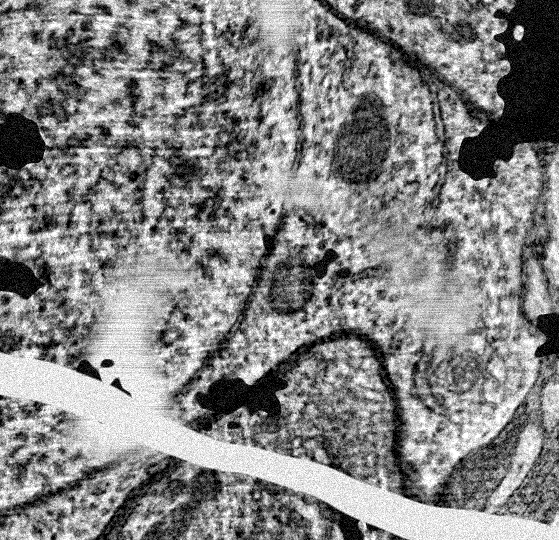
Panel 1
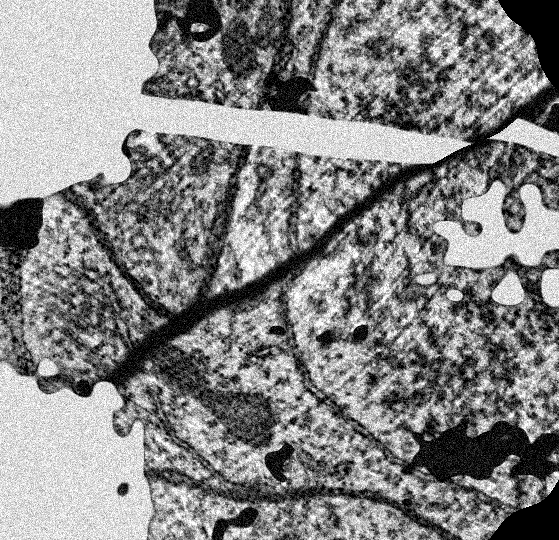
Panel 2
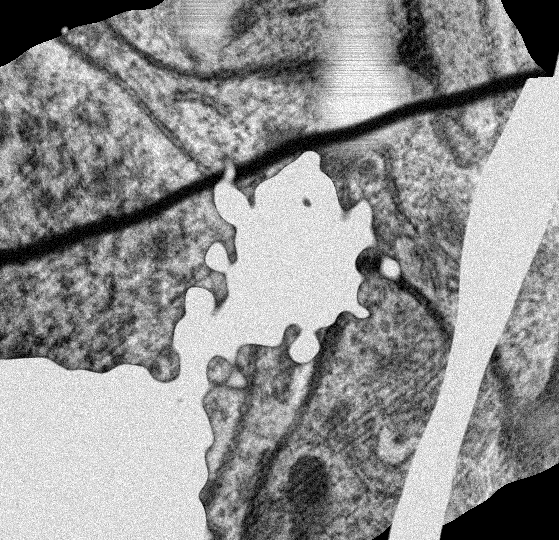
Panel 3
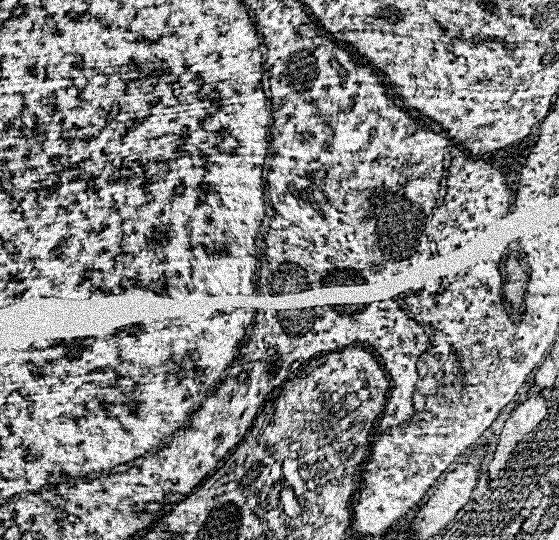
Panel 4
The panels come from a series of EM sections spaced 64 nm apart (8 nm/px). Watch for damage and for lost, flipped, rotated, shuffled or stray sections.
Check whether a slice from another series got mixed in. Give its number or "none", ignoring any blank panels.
none

